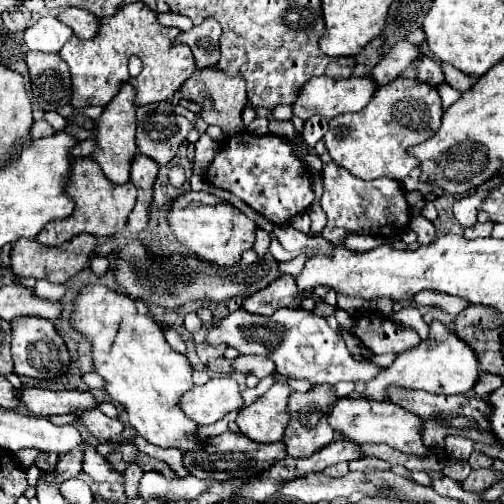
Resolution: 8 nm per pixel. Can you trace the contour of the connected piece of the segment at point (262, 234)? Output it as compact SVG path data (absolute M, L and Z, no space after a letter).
M258 228L258 230L256 230L256 244L254 244L254 252L262 258L262 256L268 252L268 248L270 248L270 234L268 234L266 230Z

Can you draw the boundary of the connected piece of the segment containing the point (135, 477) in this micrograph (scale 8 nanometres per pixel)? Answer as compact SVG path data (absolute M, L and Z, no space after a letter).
M130 464L124 472L124 482L126 482L126 498L138 498L138 482L142 478L142 468L138 464Z

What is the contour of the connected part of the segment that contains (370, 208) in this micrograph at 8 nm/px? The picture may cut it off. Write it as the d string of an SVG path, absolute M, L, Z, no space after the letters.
M328 162L322 166L324 178L324 194L322 194L322 208L328 214L328 224L320 232L334 246L342 246L350 234L372 234L382 238L396 238L402 236L410 226L410 204L406 202L406 192L398 180L392 178L378 178L378 180L360 180L352 176L346 168L338 166L336 162Z

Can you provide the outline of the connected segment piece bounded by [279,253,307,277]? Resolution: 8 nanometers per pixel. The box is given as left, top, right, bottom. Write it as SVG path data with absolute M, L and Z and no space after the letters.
M301 253L300 255L298 255L297 257L295 257L290 261L285 261L285 262L279 261L279 269L284 274L290 274L293 277L296 277L302 271L306 262L306 258L307 257L305 253Z

